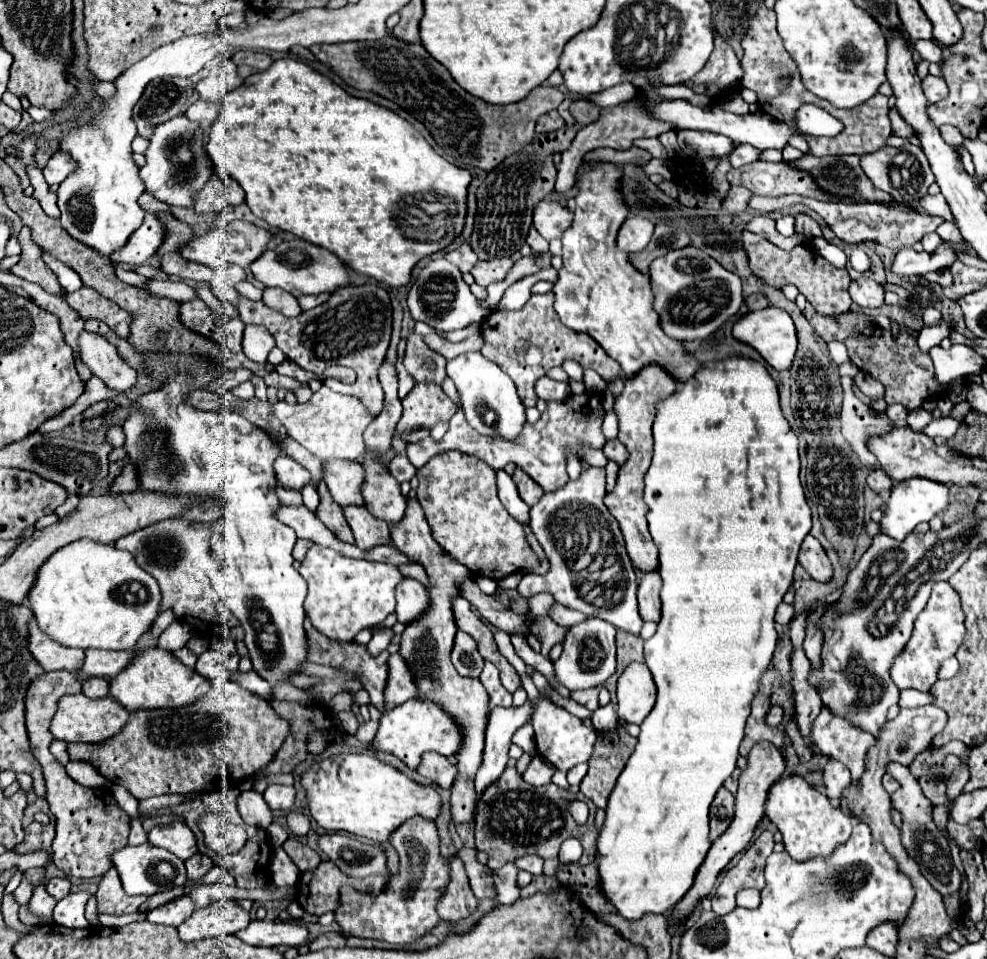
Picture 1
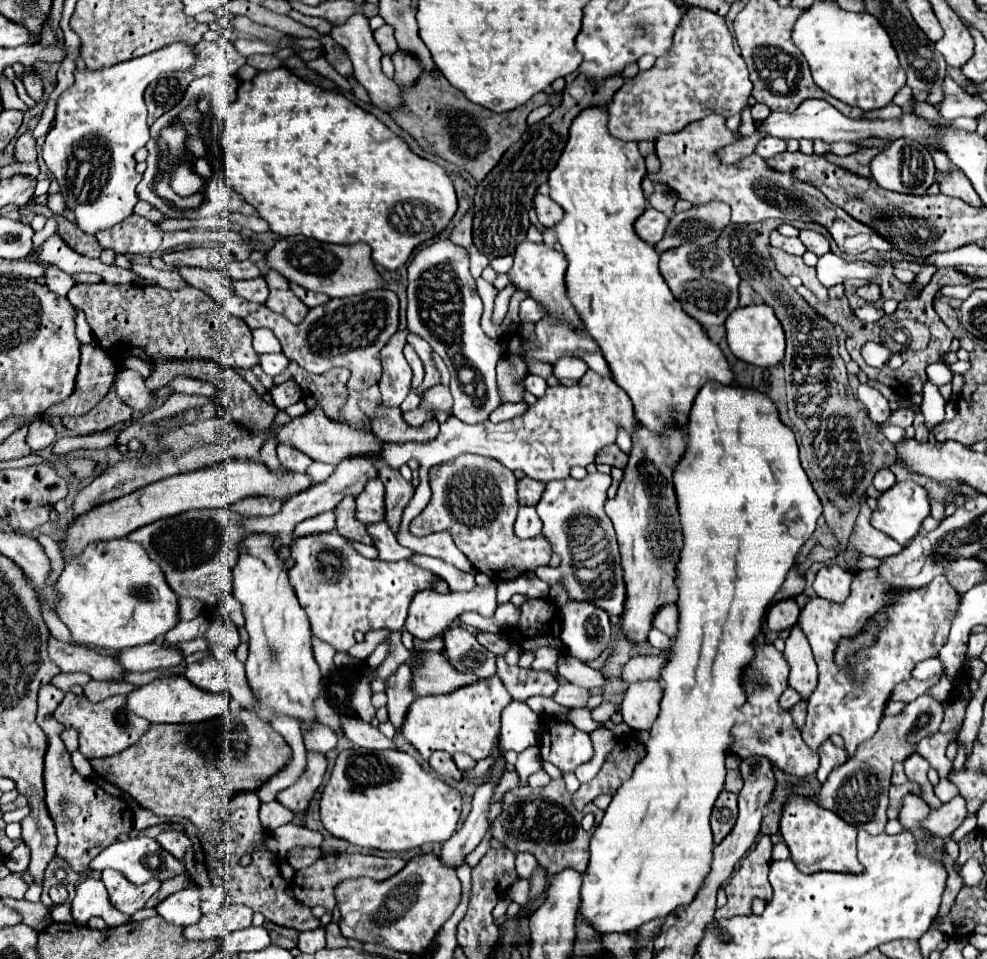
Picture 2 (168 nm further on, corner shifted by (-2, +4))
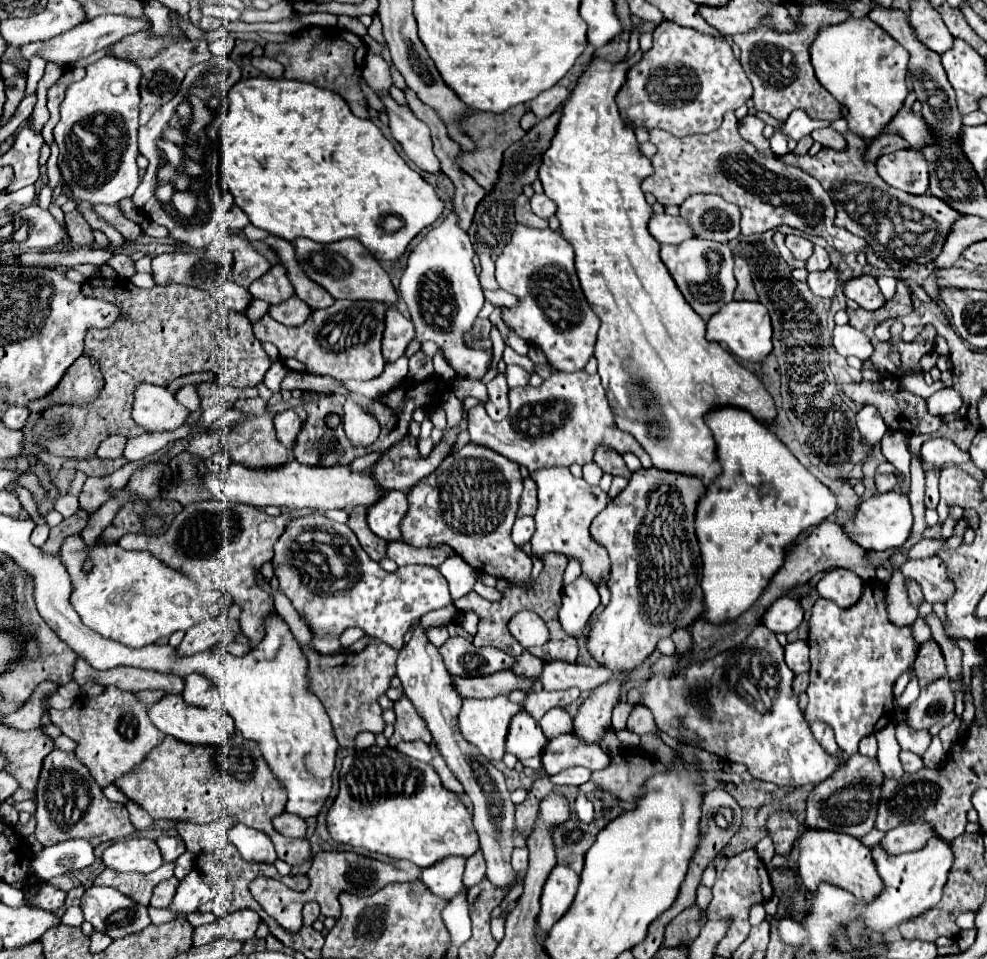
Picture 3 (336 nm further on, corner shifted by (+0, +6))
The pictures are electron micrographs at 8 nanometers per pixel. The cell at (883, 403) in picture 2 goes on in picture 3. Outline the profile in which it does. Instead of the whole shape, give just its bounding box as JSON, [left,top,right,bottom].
[857,406,887,450]

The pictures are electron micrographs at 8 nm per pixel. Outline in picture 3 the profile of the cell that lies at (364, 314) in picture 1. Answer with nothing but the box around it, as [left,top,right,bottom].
[253,300,387,380]

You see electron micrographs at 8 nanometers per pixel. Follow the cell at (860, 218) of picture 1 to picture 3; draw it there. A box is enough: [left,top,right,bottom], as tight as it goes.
[643,112,867,252]

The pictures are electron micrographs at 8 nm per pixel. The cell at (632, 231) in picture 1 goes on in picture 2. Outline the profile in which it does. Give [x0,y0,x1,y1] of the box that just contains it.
[635,208,667,244]

